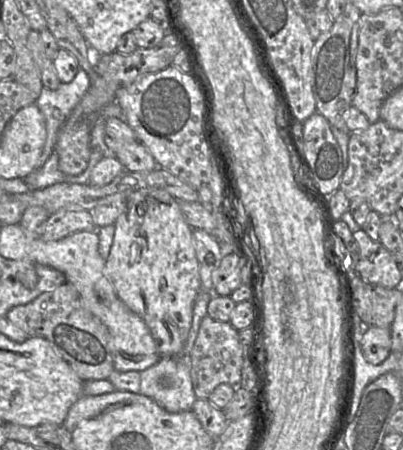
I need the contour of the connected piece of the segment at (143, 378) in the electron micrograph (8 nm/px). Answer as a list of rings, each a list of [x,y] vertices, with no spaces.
[[[200,290],[194,303],[192,325],[183,350],[177,355],[161,356],[156,364],[139,372],[139,393],[153,399],[170,413],[190,411],[194,402],[197,400],[190,375],[190,351],[197,337],[201,321],[207,316],[207,307],[213,296],[214,293],[212,291]]]

